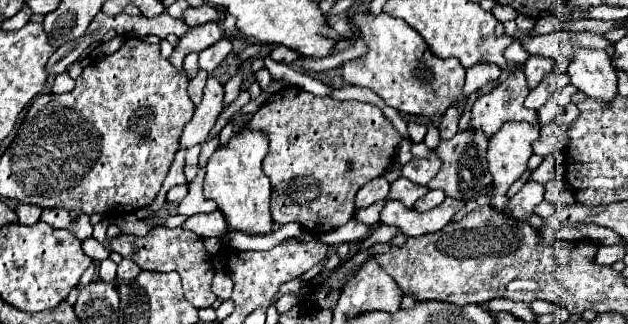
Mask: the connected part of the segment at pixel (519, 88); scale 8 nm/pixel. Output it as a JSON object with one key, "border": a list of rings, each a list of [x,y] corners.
{"border":[[[517,71],[515,75],[517,77],[507,77],[491,93],[481,95],[473,103],[469,121],[469,127],[473,131],[479,129],[491,139],[507,121],[527,121],[531,125],[539,125],[537,111],[523,107],[523,101],[529,95],[525,75],[523,71]]]}

